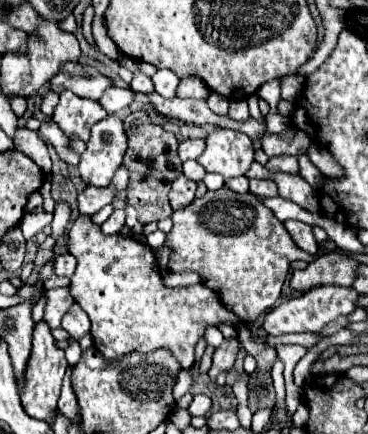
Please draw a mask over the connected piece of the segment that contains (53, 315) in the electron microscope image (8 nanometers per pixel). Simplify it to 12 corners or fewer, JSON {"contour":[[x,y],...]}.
{"contour":[[68,287],[52,289],[44,311],[46,323],[56,329],[76,303]]}

